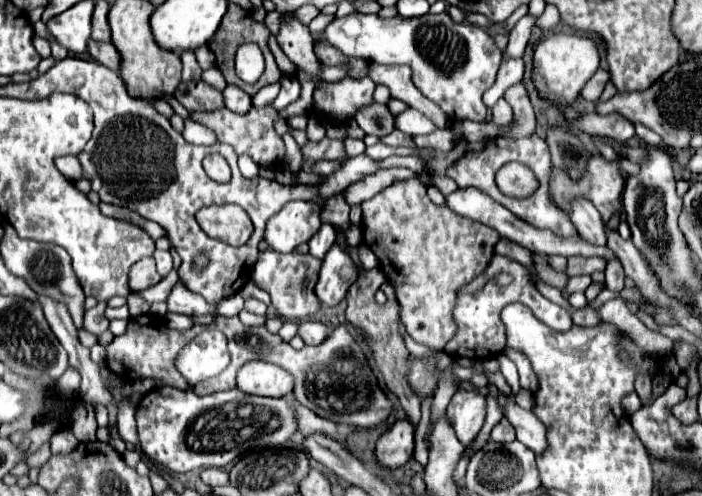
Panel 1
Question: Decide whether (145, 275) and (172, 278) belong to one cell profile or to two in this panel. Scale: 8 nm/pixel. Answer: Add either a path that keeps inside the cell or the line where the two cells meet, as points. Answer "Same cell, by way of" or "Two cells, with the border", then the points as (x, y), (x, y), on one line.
Two cells, with the border (140, 293), (141, 291), (147, 290), (148, 288), (155, 286), (156, 284), (158, 284), (158, 282), (160, 282), (160, 280), (163, 279)

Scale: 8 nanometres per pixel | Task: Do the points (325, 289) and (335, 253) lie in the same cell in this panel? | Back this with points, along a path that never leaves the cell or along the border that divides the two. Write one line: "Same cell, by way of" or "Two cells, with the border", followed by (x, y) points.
Same cell, by way of (330, 287)

